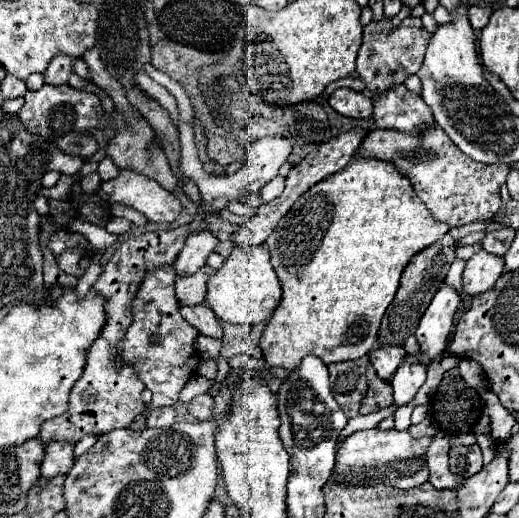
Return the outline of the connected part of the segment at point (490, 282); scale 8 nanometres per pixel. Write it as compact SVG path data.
M485 250L477 252L467 260L463 270L463 294L477 296L479 292L487 292L495 286L497 278L503 274L503 260L501 256L489 254Z

